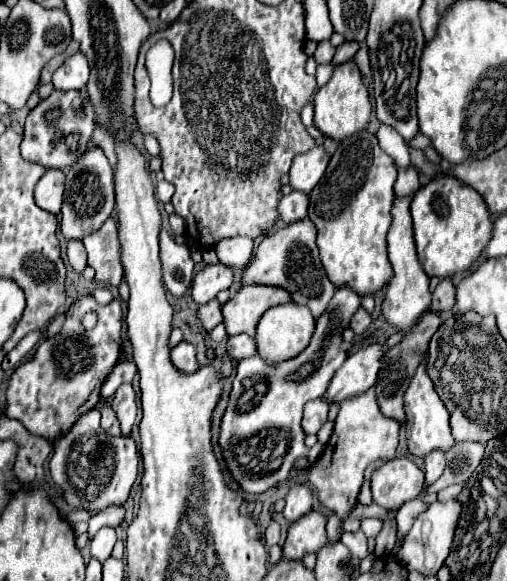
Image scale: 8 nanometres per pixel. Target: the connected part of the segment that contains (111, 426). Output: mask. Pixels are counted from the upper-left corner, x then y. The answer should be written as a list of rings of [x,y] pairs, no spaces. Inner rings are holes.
[[[103,401],[97,405],[97,409],[101,411],[101,427],[107,435],[111,437],[119,437],[121,429],[119,429],[119,419],[115,415],[115,411],[109,405],[103,405]]]

